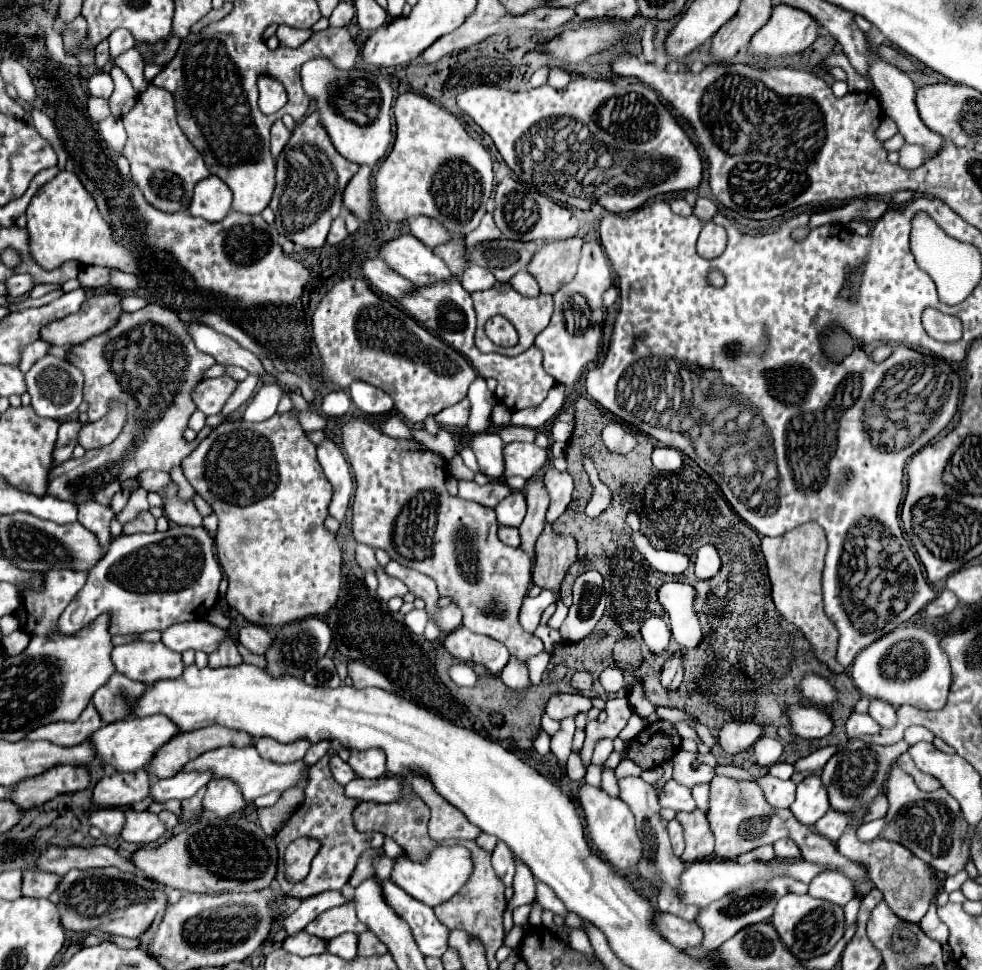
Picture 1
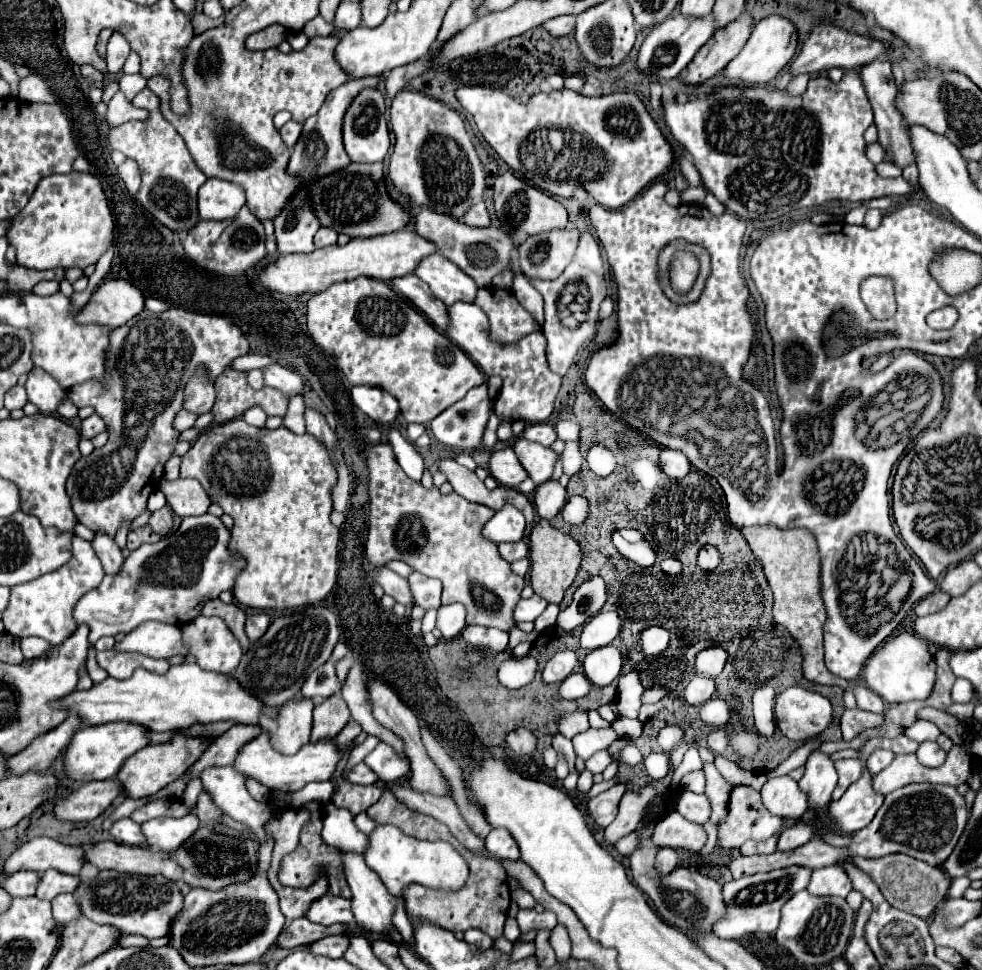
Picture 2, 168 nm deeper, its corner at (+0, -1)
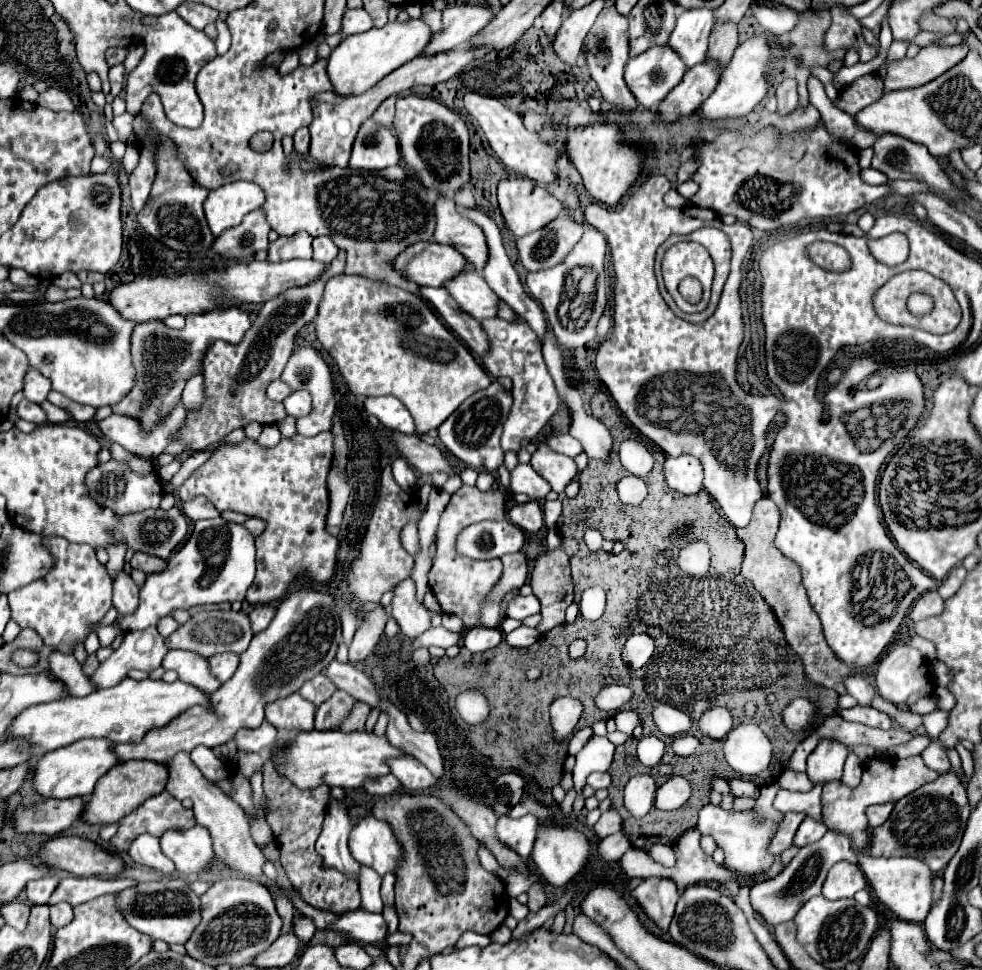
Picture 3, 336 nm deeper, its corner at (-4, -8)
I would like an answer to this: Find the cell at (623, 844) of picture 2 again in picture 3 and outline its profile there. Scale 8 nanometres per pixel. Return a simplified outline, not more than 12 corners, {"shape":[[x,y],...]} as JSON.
{"shape":[[661,842],[647,850],[663,866],[675,864],[673,848]]}

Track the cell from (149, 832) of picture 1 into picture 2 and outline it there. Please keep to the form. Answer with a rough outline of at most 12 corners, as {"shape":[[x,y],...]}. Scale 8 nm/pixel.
{"shape":[[197,815],[149,819],[147,847],[177,851],[199,827]]}

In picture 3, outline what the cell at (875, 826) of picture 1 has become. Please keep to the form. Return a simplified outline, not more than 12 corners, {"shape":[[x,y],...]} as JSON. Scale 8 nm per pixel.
{"shape":[[827,832],[775,878],[749,892],[769,928],[821,894],[827,870],[849,858],[847,836]]}

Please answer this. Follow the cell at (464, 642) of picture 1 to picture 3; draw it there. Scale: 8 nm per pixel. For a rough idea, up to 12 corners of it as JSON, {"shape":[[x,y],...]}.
{"shape":[[477,626],[465,632],[471,654],[495,648],[503,640],[497,628]]}

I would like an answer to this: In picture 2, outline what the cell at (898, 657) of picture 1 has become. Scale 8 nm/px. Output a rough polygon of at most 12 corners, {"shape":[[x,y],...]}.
{"shape":[[899,633],[869,657],[865,685],[885,703],[925,701],[935,659]]}

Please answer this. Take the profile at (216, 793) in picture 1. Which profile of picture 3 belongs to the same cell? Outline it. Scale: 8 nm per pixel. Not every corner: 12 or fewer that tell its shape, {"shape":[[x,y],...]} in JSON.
{"shape":[[195,748],[193,764],[213,784],[231,780],[231,772],[211,748]]}

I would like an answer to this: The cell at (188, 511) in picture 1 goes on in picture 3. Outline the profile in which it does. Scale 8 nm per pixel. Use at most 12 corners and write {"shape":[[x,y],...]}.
{"shape":[[205,496],[183,502],[183,514],[193,522],[217,518],[219,510]]}

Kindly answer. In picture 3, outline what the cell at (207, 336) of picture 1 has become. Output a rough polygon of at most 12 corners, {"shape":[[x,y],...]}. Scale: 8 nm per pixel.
{"shape":[[295,390],[283,400],[287,414],[309,414],[311,396]]}

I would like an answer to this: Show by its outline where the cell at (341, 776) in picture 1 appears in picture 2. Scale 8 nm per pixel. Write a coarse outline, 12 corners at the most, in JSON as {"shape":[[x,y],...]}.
{"shape":[[359,763],[347,775],[357,785],[377,783],[377,775],[365,763]]}

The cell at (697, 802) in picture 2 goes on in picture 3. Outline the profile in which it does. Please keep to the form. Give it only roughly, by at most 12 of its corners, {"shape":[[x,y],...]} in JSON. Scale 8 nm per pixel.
{"shape":[[779,784],[761,786],[753,812],[699,810],[697,828],[725,850],[725,866],[755,876],[781,812]]}

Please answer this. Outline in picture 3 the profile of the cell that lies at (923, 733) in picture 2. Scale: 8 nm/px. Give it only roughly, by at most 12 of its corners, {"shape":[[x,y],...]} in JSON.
{"shape":[[945,710],[923,716],[931,740],[945,730],[949,712]]}

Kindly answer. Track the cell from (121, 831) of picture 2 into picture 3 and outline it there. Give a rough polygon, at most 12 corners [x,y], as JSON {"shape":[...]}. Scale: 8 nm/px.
{"shape":[[137,836],[127,854],[133,862],[175,872],[173,862],[159,848],[159,838]]}

